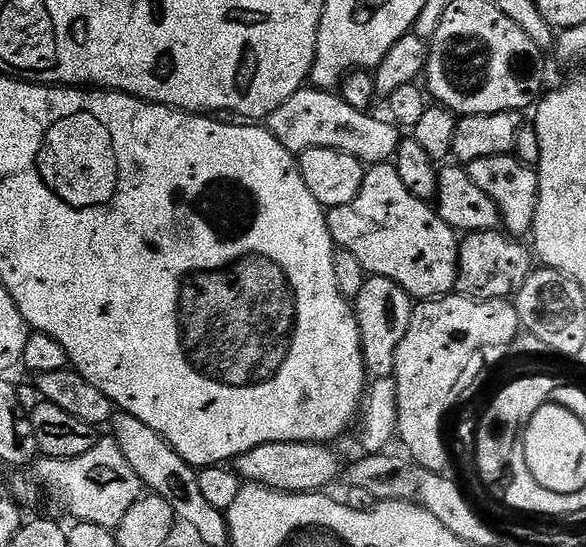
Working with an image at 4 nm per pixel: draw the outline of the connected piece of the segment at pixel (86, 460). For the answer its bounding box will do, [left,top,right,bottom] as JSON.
[33,438,145,529]

